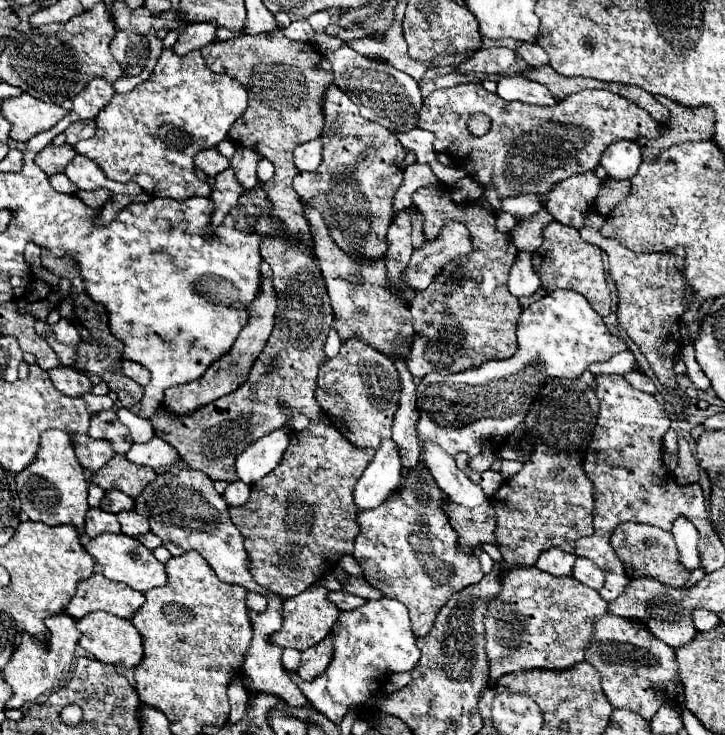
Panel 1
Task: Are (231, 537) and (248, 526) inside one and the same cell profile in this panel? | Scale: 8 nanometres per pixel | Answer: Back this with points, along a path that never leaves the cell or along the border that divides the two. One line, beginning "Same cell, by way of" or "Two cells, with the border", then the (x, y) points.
Two cells, with the border (229, 506), (230, 519), (244, 538), (244, 547), (249, 557), (249, 572), (253, 575), (255, 582), (265, 590)

